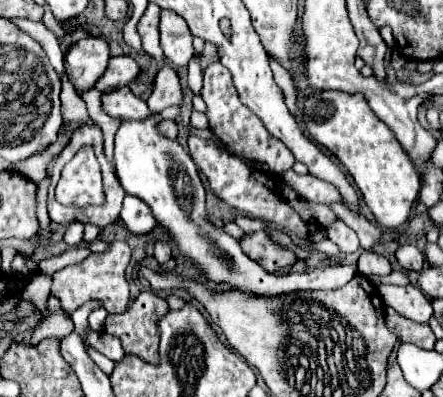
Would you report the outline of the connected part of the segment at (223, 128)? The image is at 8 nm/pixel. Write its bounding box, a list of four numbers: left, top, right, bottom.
[201,61,295,175]

